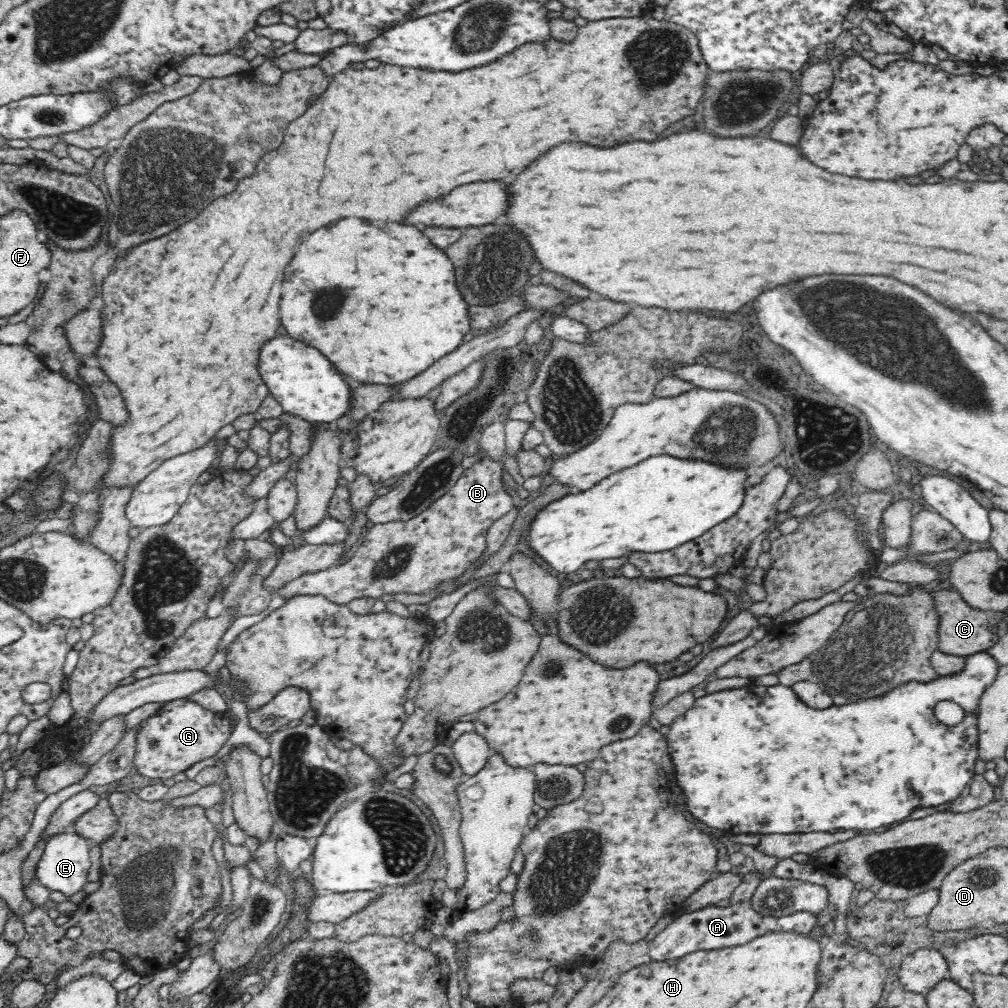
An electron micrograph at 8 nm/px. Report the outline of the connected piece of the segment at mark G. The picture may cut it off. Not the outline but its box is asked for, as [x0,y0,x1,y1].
[133,698,230,781]

